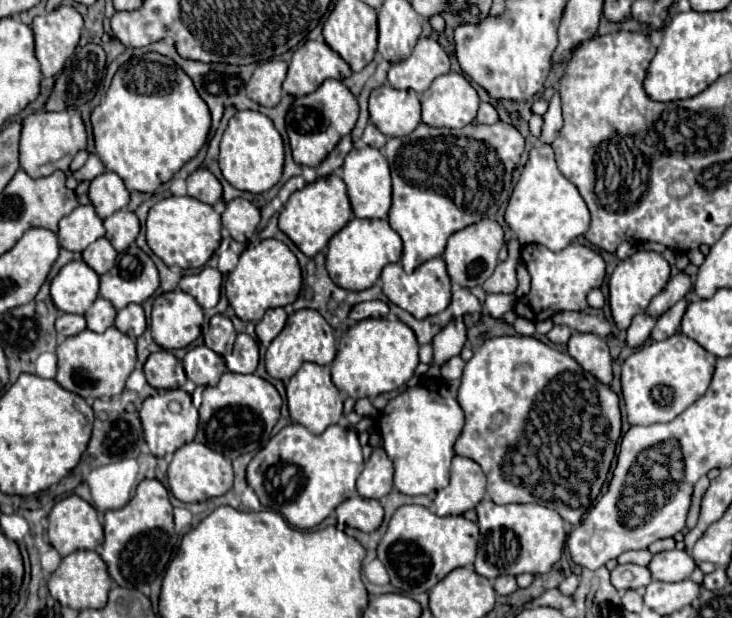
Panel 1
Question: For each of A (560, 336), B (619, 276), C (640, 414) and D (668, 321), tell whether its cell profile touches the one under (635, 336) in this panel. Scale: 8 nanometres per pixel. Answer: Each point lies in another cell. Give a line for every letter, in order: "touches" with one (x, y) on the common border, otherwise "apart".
A: apart
B: touches (633, 317)
C: touches (642, 344)
D: touches (652, 329)

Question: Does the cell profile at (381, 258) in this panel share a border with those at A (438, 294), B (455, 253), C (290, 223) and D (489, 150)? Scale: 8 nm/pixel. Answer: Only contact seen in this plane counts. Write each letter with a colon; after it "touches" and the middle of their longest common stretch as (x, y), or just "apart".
A: touches (383, 267)
B: apart
C: touches (336, 232)
D: touches (399, 236)

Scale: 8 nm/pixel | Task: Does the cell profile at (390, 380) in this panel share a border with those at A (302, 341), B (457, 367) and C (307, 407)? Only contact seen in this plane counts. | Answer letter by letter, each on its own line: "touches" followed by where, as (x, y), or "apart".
A: touches (335, 352)
B: apart
C: touches (336, 387)

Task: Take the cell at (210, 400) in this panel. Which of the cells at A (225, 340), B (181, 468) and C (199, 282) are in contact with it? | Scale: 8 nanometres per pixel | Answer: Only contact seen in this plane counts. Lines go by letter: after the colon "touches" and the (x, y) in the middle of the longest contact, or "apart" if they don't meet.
A: apart
B: touches (213, 450)
C: apart

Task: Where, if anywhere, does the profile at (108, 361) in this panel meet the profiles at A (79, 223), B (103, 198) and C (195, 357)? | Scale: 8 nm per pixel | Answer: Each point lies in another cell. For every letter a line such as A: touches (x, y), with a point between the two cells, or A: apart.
A: apart
B: apart
C: apart

